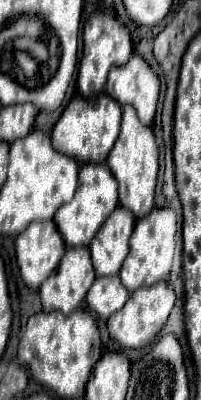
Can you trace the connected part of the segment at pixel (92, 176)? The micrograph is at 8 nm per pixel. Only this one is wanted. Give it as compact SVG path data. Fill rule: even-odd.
M101 163L99 167L81 167L79 185L77 185L73 199L67 205L63 205L55 213L55 219L53 219L61 237L65 239L65 245L67 247L89 247L89 243L93 241L101 225L107 221L111 211L115 211L115 207L119 205L117 195L119 193L117 193L115 177L111 175L111 171L107 171L105 163Z

